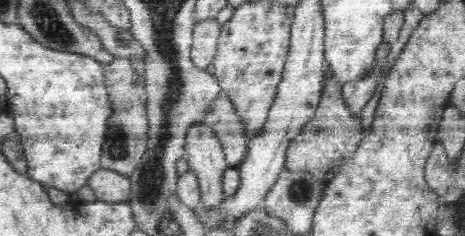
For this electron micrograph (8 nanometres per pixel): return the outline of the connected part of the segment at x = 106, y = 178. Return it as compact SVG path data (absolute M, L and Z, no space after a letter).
M99 168L87 184L95 192L98 202L127 202L131 195L130 176L126 176L105 168Z

